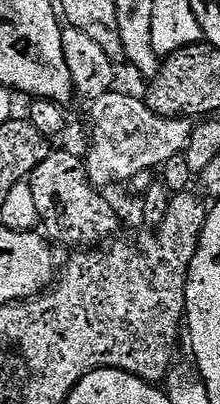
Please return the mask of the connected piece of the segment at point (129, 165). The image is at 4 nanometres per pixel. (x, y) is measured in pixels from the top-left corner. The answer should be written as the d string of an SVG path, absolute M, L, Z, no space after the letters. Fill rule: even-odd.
M111 90L93 101L94 108L94 137L90 140L90 153L85 153L86 173L95 186L102 184L118 184L121 180L130 182L134 176L149 173L152 167L161 169L177 159L176 154L181 155L187 146L188 138L191 136L193 123L189 119L166 119L151 113L150 107L146 105L145 99L129 96L126 92Z

